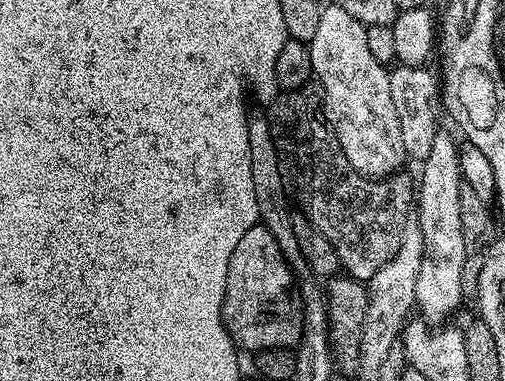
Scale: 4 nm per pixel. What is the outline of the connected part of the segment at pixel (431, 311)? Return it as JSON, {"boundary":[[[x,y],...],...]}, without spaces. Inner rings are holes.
{"boundary":[[[438,129],[435,133],[435,142],[431,145],[431,153],[429,153],[420,164],[421,179],[419,175],[419,186],[415,191],[415,219],[416,222],[420,224],[421,232],[423,233],[423,265],[419,268],[419,281],[415,284],[415,297],[417,298],[415,307],[419,312],[420,318],[433,325],[444,324],[446,320],[448,320],[445,318],[447,318],[448,315],[460,305],[460,303],[463,303],[463,300],[465,299],[465,294],[463,293],[463,253],[465,252],[465,246],[463,245],[463,209],[461,208],[461,188],[463,186],[463,180],[461,177],[461,166],[459,165],[460,156],[461,152],[459,150],[459,143],[456,143],[456,141],[445,132],[445,129]]]}

